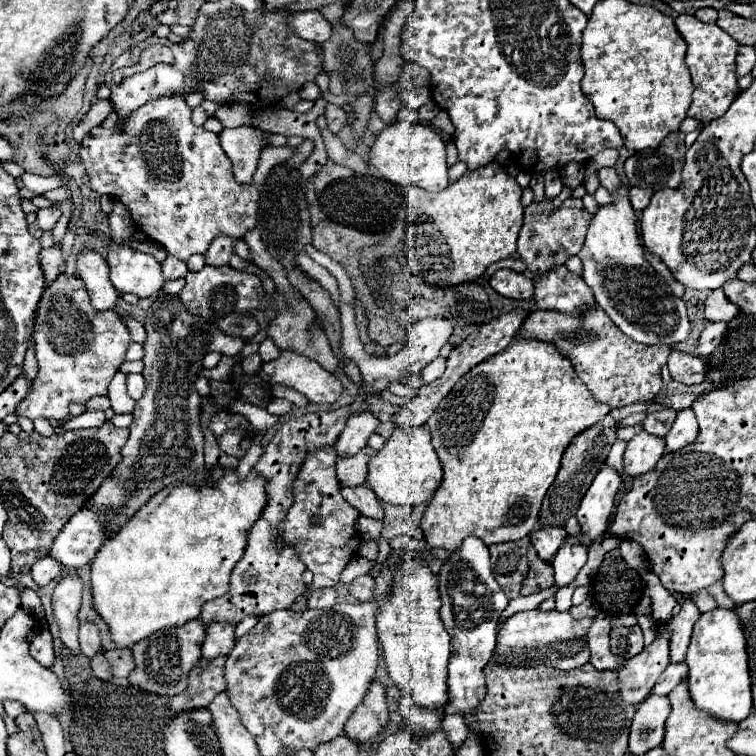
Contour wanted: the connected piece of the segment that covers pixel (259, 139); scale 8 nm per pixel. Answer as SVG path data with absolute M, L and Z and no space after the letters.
M240 125L234 129L222 129L220 145L228 159L234 163L234 177L240 183L252 183L252 175L258 165L262 149L268 145L272 133L254 125Z

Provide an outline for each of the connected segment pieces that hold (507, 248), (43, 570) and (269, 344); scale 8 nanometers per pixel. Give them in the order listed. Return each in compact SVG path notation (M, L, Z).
M492 161L482 169L466 171L456 183L448 189L432 193L420 187L408 187L408 225L406 225L406 257L414 273L422 275L426 283L434 285L460 285L466 281L478 279L490 263L508 259L516 253L516 239L522 229L524 207L522 207L522 189L516 179L508 173L506 165Z
M44 557L32 565L32 579L38 587L46 587L56 577L60 577L62 571L64 571L64 565L60 565L60 561L56 561L54 557Z
M270 339L270 341L264 341L262 345L260 345L260 349L258 349L258 355L262 357L262 361L274 361L276 357L280 357L280 349L276 349L276 343Z

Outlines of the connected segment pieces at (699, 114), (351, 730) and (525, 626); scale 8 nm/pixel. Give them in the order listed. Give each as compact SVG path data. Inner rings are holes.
M678 15L678 19L674 23L676 23L676 29L680 31L680 35L684 37L684 41L688 43L686 65L690 69L692 83L696 87L692 105L688 109L688 117L698 119L700 123L706 125L712 119L720 117L730 107L730 103L736 99L736 95L740 93L738 75L736 75L736 53L738 53L740 45L738 45L738 41L734 41L734 37L730 37L726 31L722 31L716 23L702 23L694 15Z
M374 681L362 705L348 719L344 727L344 735L348 735L356 743L368 743L384 731L386 723L388 723L386 691L378 681Z
M522 611L508 617L498 627L496 649L492 651L490 661L500 665L548 665L558 669L576 669L588 663L590 653L586 645L586 633L594 619L572 619L570 613L558 611Z

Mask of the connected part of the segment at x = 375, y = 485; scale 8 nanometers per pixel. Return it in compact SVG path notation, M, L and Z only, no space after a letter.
M398 427L386 441L384 449L372 457L368 463L366 485L376 493L376 497L388 505L422 505L432 499L442 483L442 465L430 443L430 433L426 427Z

